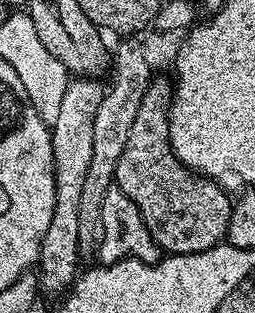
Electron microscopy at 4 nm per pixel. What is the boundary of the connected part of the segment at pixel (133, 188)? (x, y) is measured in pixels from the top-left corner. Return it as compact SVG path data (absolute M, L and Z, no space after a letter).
M155 76L148 91L144 91L140 111L136 111L132 131L128 134L128 144L120 154L120 163L116 163L114 185L136 203L163 254L203 253L226 241L232 197L215 181L193 173L176 159L174 148L170 146L171 100L171 82Z

